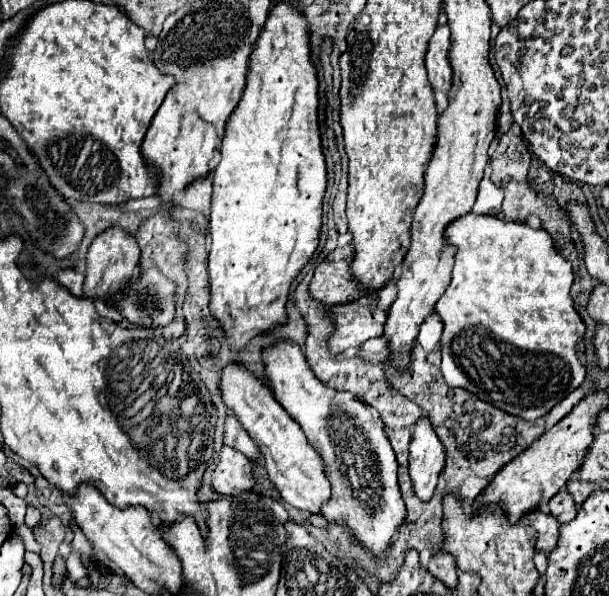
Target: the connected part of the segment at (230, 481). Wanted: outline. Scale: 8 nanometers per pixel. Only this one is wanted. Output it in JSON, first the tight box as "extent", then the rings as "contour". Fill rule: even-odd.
{"extent":[212,445,254,497],"contour":[[[224,445],[220,465],[212,475],[212,487],[218,495],[226,495],[226,497],[238,497],[242,493],[252,491],[254,477],[252,477],[252,465],[248,463],[248,457]],[[230,459],[232,463],[228,463]]]}

